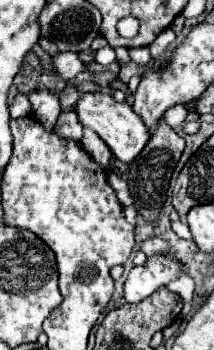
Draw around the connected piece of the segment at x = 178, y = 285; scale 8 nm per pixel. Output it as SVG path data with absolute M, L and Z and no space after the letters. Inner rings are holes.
M182 272L182 274L180 274L176 280L172 280L170 284L166 284L166 288L182 296L182 300L184 300L184 310L182 310L182 314L186 316L186 314L190 312L190 304L192 304L192 294L194 294L194 280L192 280L192 278L190 278L186 272Z

